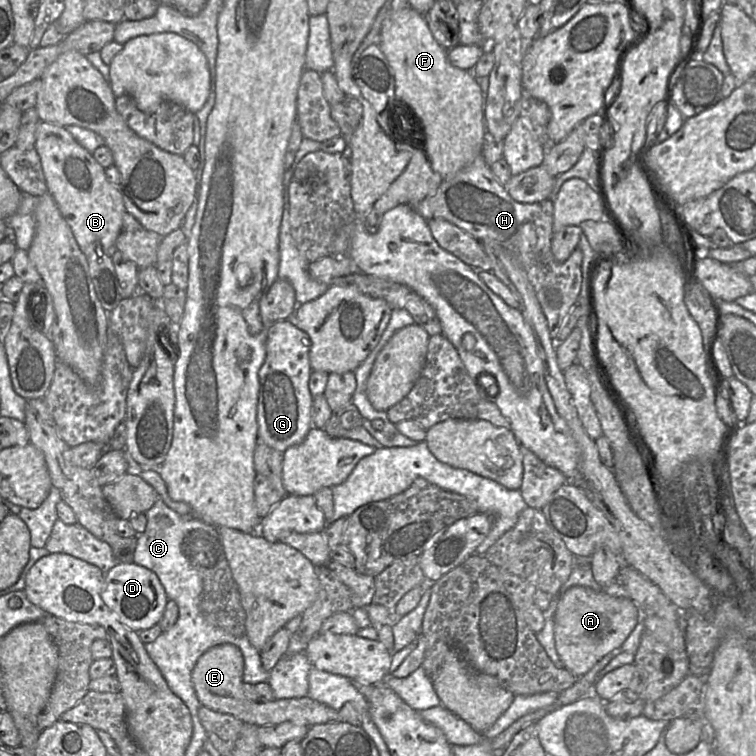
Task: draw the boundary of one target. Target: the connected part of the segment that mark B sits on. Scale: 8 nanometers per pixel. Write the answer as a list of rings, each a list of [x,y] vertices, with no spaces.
[[[40,120],[34,148],[41,160],[48,192],[70,226],[80,250],[86,257],[91,253],[112,257],[127,212],[120,187],[107,180],[105,168],[65,127]]]

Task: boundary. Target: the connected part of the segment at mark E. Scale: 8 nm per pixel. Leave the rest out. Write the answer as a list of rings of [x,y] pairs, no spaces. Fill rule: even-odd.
[[[220,644],[208,649],[197,660],[191,674],[192,684],[201,706],[230,714],[244,723],[259,727],[292,722],[311,727],[333,721],[341,722],[339,712],[308,696],[284,698],[270,702],[249,700],[243,690],[244,659],[241,650],[233,644]]]

